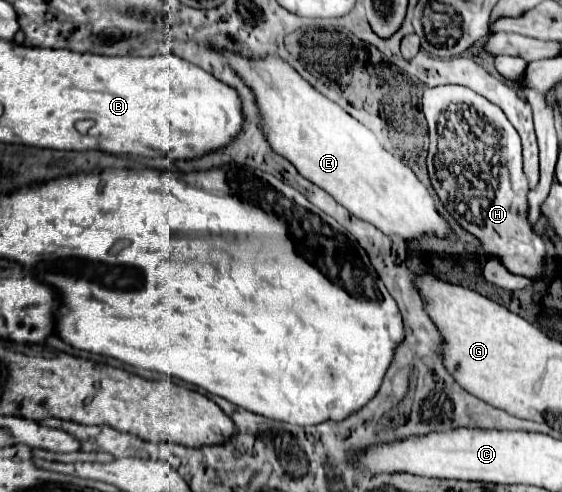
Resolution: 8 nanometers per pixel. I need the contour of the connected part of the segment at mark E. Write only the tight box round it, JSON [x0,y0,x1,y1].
[229,56,453,240]

